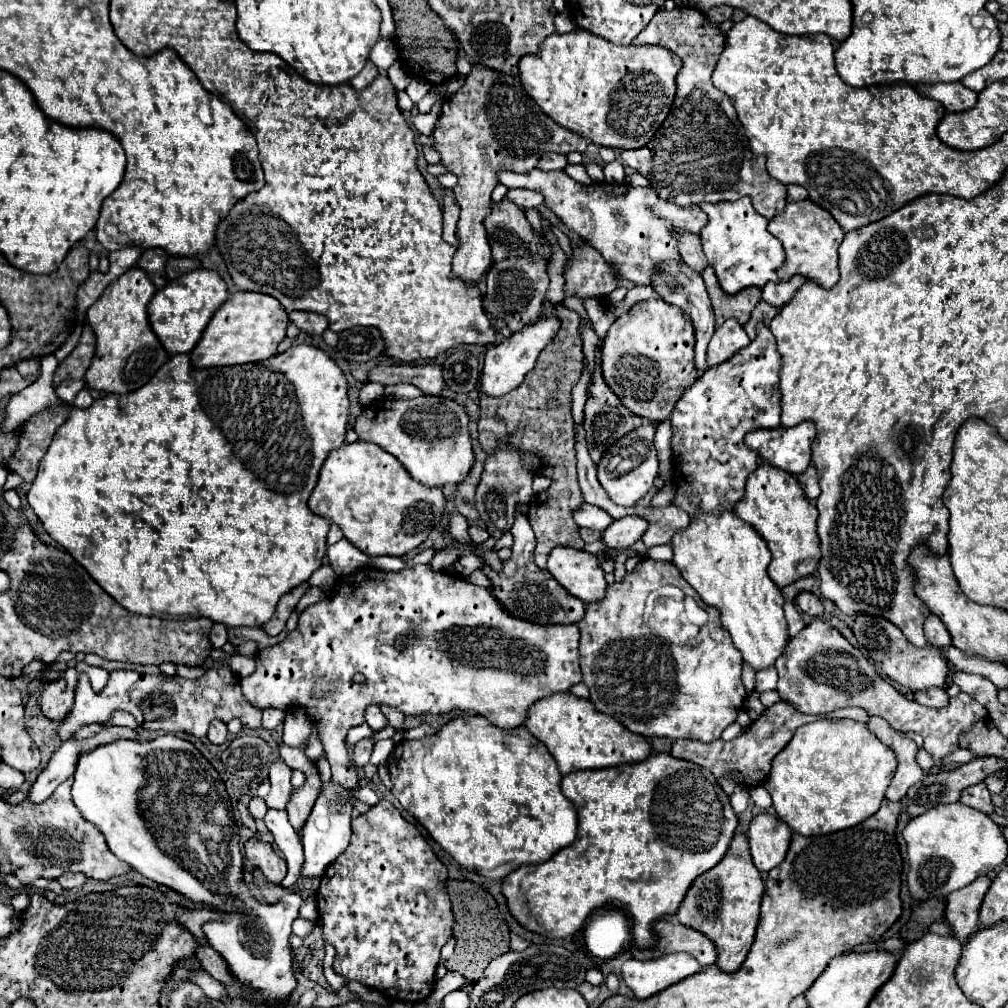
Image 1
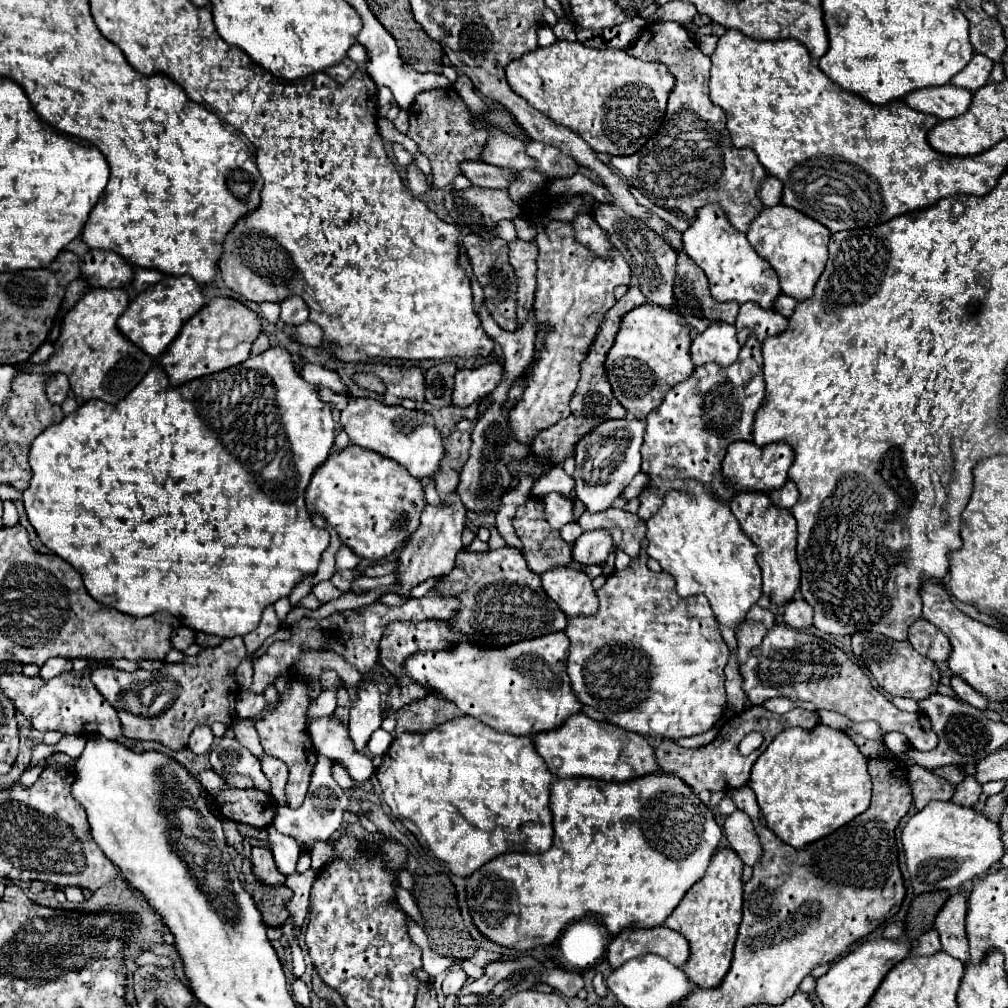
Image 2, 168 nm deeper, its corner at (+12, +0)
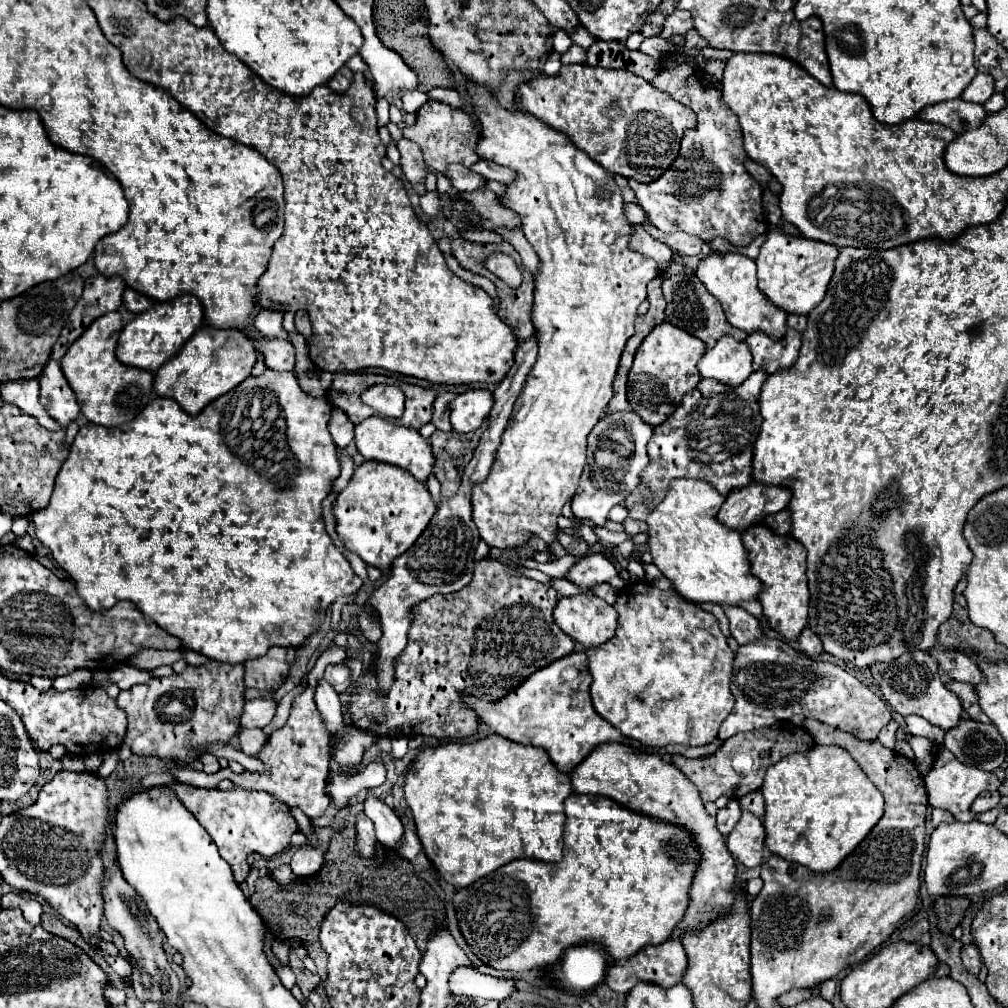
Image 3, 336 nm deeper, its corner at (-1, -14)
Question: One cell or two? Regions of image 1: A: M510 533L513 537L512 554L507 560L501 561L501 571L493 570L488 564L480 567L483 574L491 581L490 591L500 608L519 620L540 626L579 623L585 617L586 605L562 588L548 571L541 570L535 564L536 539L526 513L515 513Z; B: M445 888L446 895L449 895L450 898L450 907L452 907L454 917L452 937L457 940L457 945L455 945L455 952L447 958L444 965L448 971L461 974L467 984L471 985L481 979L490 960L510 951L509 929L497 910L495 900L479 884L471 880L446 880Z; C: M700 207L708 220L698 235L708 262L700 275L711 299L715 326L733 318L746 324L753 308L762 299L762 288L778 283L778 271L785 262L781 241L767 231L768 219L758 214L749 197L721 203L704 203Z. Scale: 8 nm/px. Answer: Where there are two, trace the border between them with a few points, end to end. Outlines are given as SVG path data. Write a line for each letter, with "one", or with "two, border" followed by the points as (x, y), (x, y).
A: one
B: one
C: two, border (708, 264), (720, 287), (730, 294), (750, 286), (761, 289)

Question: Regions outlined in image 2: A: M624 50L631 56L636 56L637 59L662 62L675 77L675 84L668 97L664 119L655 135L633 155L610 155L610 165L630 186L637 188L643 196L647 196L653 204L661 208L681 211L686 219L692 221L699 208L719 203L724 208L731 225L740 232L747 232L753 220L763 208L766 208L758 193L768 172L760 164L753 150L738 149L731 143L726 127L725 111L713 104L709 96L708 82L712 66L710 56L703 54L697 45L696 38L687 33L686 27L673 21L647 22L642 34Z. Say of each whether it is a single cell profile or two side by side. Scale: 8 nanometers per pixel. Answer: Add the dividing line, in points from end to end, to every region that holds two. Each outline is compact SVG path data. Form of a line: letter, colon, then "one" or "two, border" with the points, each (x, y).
A: one

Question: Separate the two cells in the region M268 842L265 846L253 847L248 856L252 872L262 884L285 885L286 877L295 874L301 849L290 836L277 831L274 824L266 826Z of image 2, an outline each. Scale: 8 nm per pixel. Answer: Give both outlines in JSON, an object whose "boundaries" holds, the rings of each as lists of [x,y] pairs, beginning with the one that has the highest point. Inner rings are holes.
{"boundaries":[[[[274,824],[266,826],[266,830],[269,833],[266,846],[269,847],[269,850],[273,853],[277,869],[286,877],[295,874],[297,861],[302,852],[297,842],[290,836],[277,831]]],[[[253,847],[248,856],[252,865],[252,872],[262,884],[269,886],[285,885],[286,876],[277,869],[273,853],[269,847]]]]}

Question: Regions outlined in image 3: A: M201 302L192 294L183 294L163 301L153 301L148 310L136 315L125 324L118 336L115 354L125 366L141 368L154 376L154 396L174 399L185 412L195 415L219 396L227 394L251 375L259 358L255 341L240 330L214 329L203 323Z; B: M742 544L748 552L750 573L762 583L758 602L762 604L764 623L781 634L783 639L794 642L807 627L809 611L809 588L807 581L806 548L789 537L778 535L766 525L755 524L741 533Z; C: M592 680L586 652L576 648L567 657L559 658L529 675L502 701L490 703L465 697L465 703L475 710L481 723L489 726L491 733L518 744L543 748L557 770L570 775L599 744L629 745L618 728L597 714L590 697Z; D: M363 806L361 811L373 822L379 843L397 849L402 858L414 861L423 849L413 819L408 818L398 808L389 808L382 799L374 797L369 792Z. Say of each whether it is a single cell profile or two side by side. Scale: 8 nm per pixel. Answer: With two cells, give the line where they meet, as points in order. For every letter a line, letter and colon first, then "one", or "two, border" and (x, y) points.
A: two, border (203, 323), (175, 355), (153, 373)
B: one
C: one
D: two, border (393, 808), (394, 813), (404, 828), (404, 837), (397, 849)

